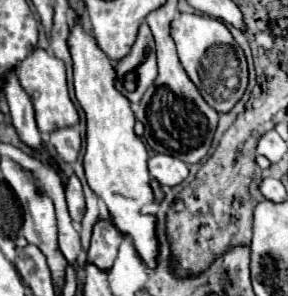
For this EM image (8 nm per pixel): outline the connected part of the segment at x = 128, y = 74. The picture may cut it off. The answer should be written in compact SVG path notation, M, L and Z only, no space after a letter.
M146 22L140 24L138 38L126 58L114 64L116 68L116 86L130 102L138 102L146 88L158 76L156 70L156 54L154 54L154 38Z

